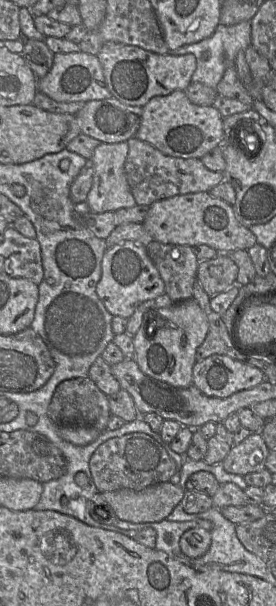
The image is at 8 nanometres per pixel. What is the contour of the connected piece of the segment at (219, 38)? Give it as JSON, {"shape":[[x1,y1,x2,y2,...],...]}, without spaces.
{"shape":[[251,21,231,26,220,23,209,38,170,50,169,53,195,55,197,66,191,82,201,82,216,89,225,70,235,66,238,53,245,51,250,45,252,45]]}

